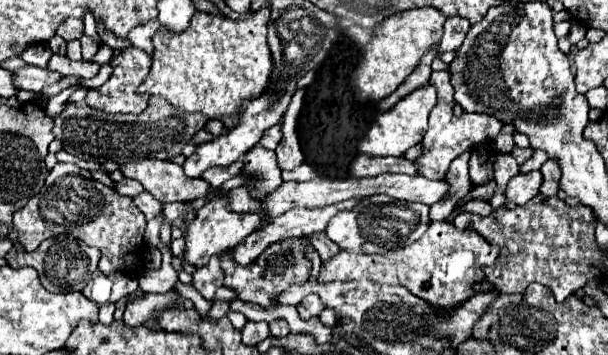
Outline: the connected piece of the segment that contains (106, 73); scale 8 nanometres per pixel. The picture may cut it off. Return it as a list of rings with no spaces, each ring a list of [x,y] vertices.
[[[106,63],[106,65],[102,65],[100,73],[98,73],[94,79],[82,79],[80,85],[84,85],[84,87],[92,87],[92,89],[98,89],[100,85],[104,85],[104,83],[112,77],[112,71],[114,71],[112,63]]]

